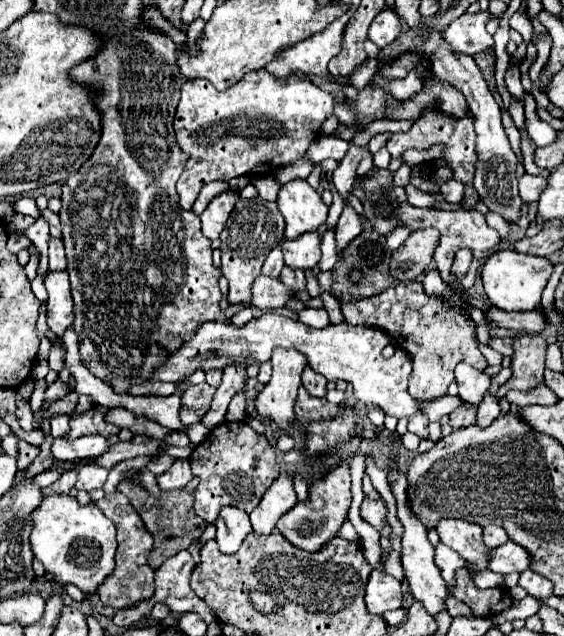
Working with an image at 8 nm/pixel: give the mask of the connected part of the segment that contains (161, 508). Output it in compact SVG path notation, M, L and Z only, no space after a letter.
M125 480L119 482L119 488L117 488L117 490L123 492L123 494L131 500L133 508L135 508L135 510L139 512L139 516L143 518L147 532L149 532L149 534L153 536L153 540L155 540L155 546L153 546L153 550L151 550L151 554L149 554L149 564L151 564L153 568L161 566L161 564L163 564L167 558L171 558L173 554L185 550L195 538L199 538L199 536L203 534L203 530L205 530L205 526L207 526L207 522L201 520L201 518L193 512L193 508L191 508L191 506L193 506L193 494L187 492L187 490L181 490L181 492L163 492L161 498L153 498L145 488L141 488L141 486L133 484L133 482L125 482Z

